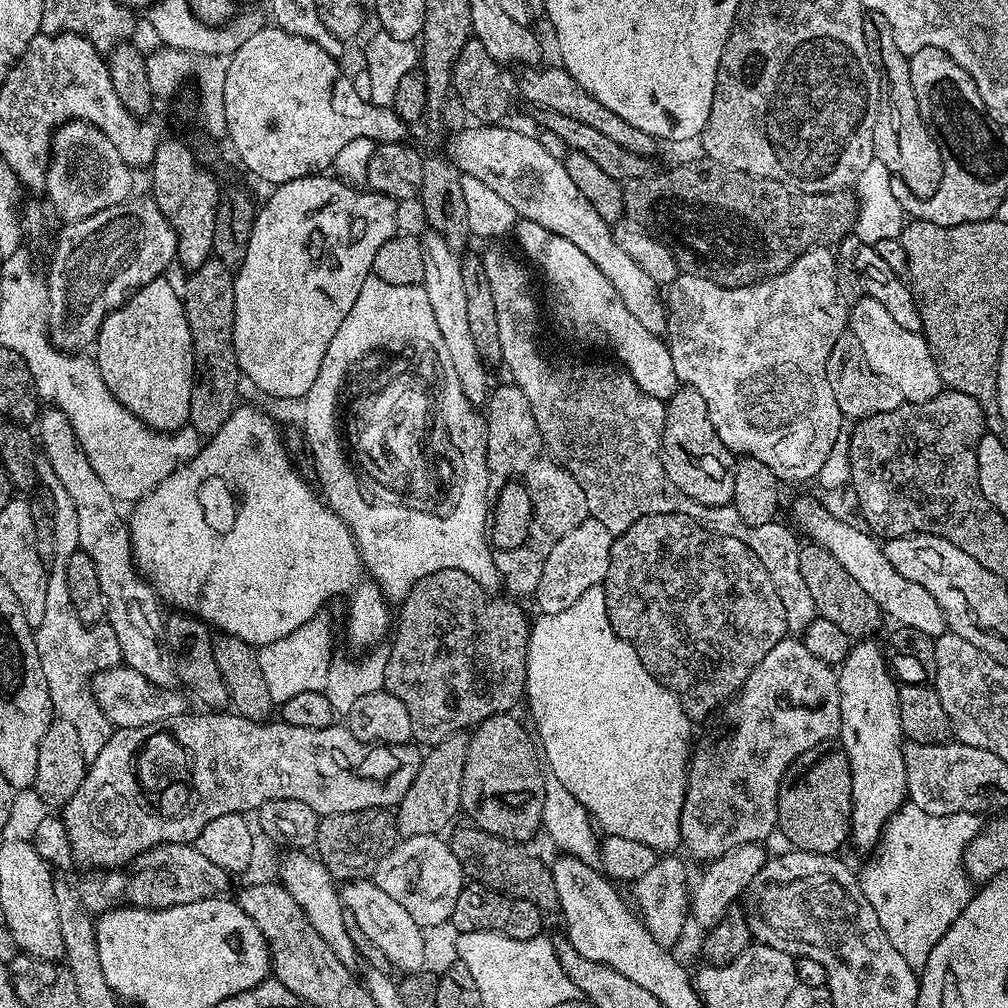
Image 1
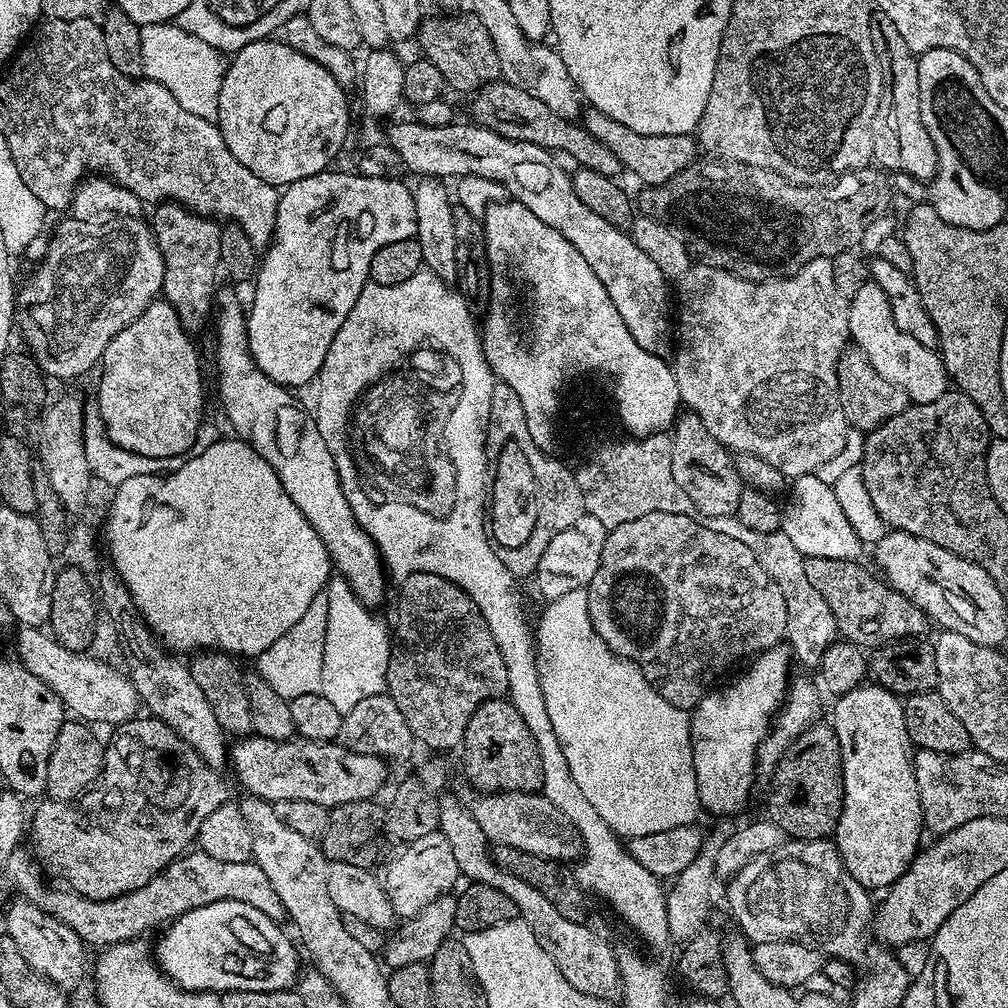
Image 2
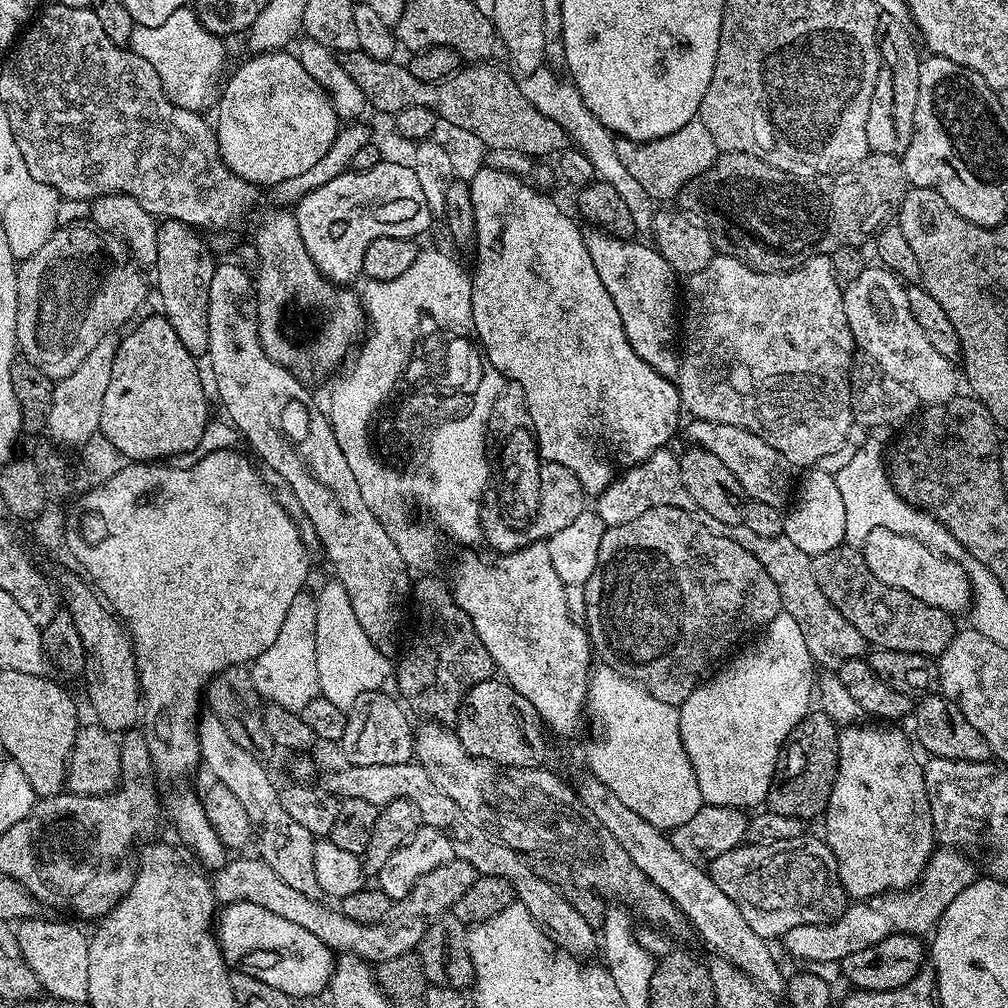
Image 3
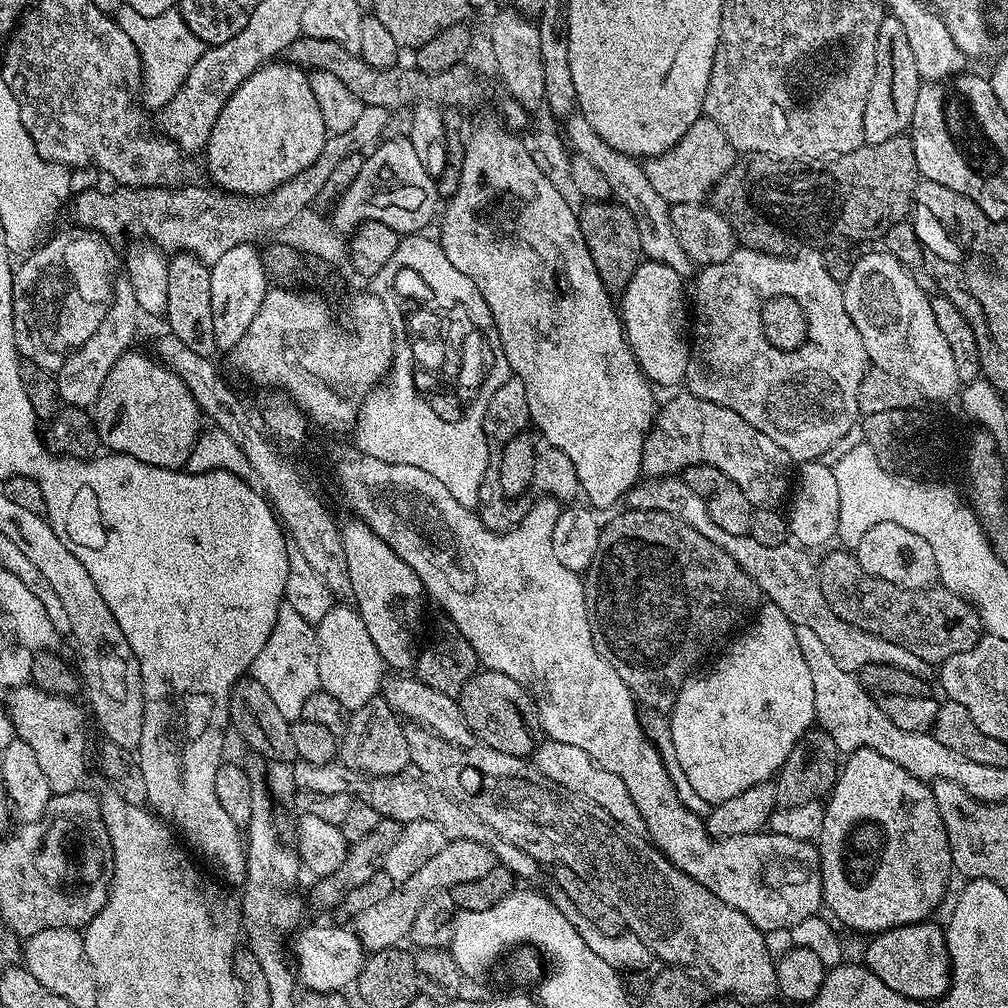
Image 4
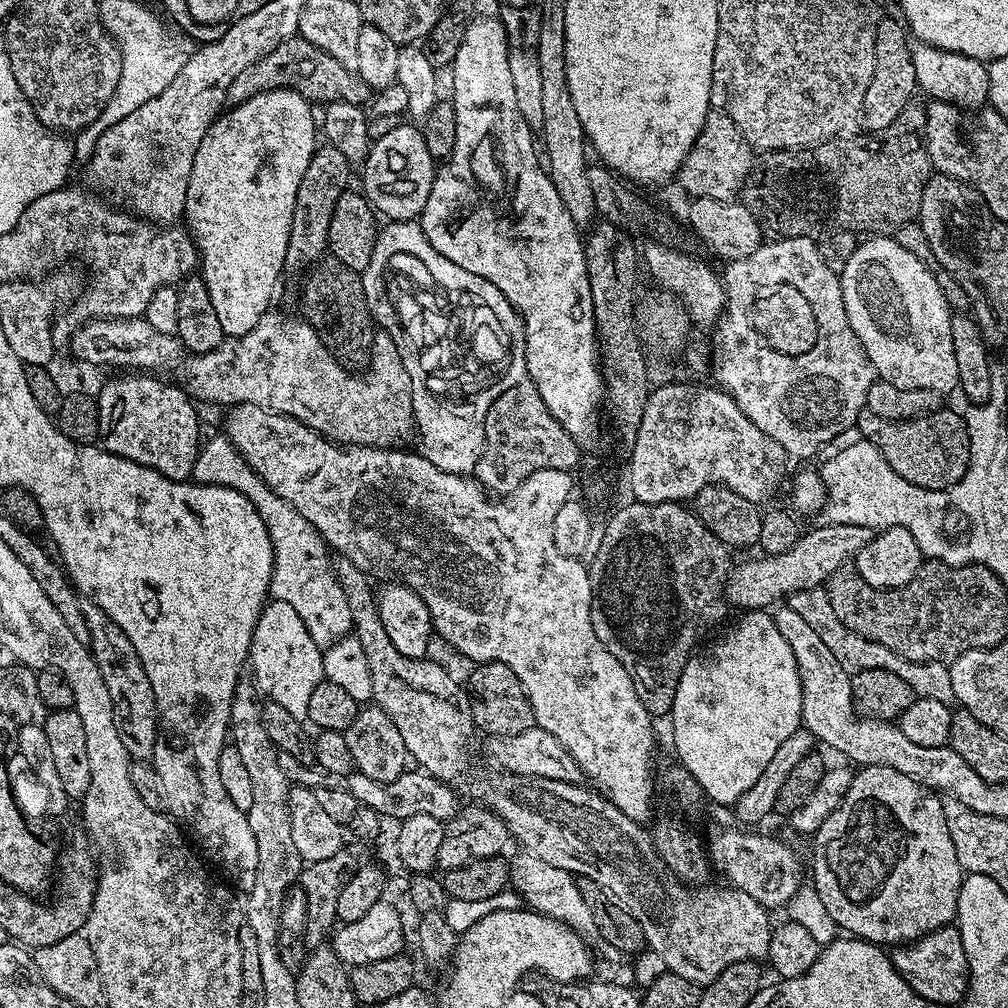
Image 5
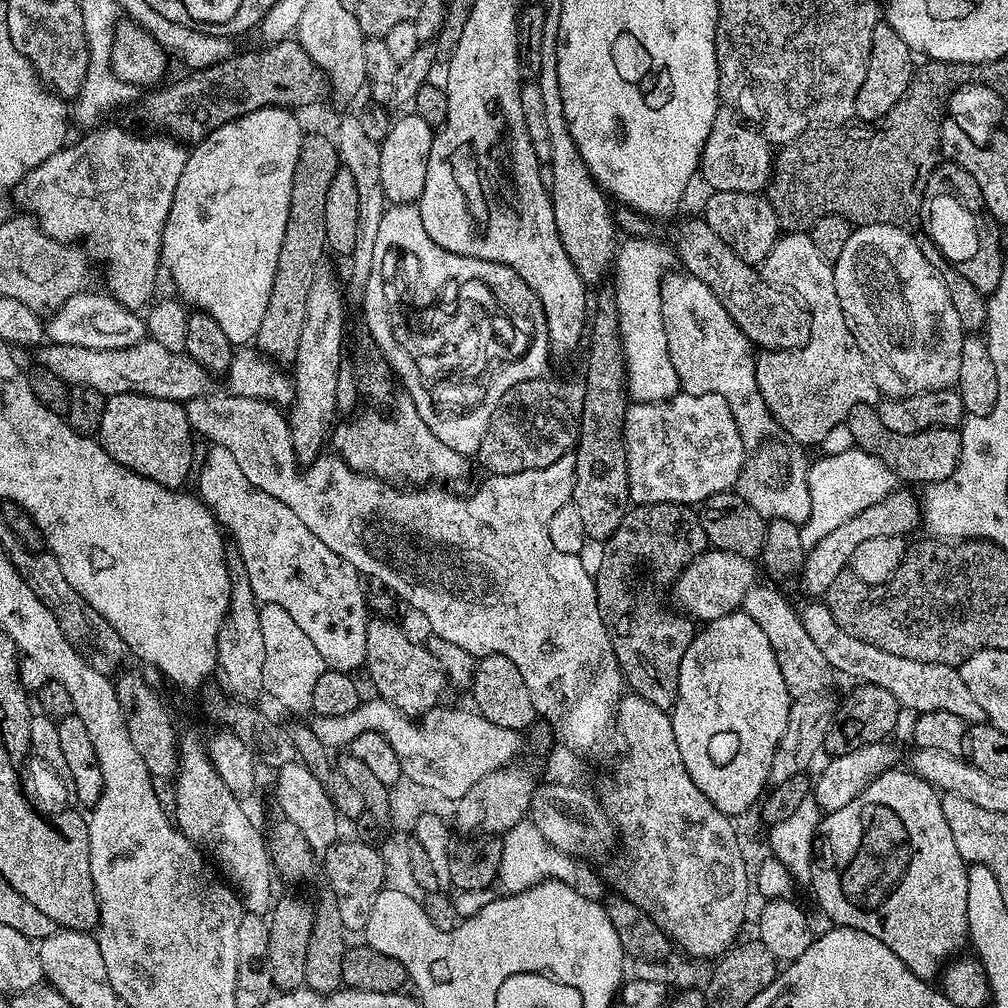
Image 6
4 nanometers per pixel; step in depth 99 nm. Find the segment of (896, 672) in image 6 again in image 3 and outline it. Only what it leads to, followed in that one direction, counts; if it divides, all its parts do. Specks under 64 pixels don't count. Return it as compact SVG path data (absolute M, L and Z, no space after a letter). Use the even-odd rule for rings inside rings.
M662 447L654 454L650 454L650 458L646 458L642 463L631 465L627 470L621 471L610 482L610 486L606 486L606 490L595 497L594 511L602 518L604 525L610 528L622 526L622 522L630 522L633 518L646 514L646 510L654 506L674 506L678 510L691 512L698 526L706 526L710 534L722 534L738 542L743 548L750 550L750 554L754 554L758 562L762 562L766 574L770 574L770 578L774 578L774 586L778 586L783 611L788 612L790 618L794 618L794 622L798 624L802 638L806 640L806 650L810 652L817 665L828 664L831 660L843 662L863 657L866 642L862 634L858 634L858 630L854 630L854 626L850 626L850 622L846 622L846 618L838 614L838 610L829 602L826 594L822 594L816 581L816 572L812 568L812 557L798 550L798 546L794 546L794 542L787 540L784 535L761 538L743 523L723 524L718 522L718 518L710 518L706 510L697 508L686 486L682 486L677 453L668 451L667 447Z

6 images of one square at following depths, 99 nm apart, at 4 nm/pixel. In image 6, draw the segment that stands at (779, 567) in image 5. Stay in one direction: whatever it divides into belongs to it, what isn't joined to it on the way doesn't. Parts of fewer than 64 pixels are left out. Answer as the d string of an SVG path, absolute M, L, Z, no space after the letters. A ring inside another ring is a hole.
M903 490L891 492L889 496L882 498L882 502L874 502L874 506L866 506L866 510L854 514L850 522L842 522L838 530L826 534L822 542L807 549L804 566L799 569L798 577L800 576L801 582L804 583L805 590L812 595L809 597L823 597L830 590L834 578L838 578L838 574L846 571L854 550L861 542L866 542L869 538L907 537L908 532L914 531L916 527L919 529L921 524L922 504L917 493L915 496L914 493L903 492ZM706 550L703 555L691 560L682 575L676 579L675 607L696 622L717 620L737 611L743 605L748 591L758 583L755 567L757 568L757 565L749 557L719 550Z

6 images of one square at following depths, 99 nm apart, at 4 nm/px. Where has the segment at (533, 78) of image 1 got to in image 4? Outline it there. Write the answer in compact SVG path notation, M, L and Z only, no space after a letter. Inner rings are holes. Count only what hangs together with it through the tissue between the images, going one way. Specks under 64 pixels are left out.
M709 116L699 118L678 138L678 142L660 156L649 156L643 161L646 178L654 191L666 198L668 205L698 204L709 199L717 182L736 165L738 153Z

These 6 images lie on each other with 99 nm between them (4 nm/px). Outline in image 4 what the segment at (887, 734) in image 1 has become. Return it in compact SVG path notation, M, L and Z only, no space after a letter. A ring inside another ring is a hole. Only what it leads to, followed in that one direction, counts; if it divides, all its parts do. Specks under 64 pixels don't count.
M869 748L847 753L835 784L826 800L822 830L818 837L822 890L825 909L829 908L842 923L856 932L877 934L903 924L927 921L931 912L944 900L948 879L954 876L952 851L934 802L931 787L914 778L898 762L882 758Z

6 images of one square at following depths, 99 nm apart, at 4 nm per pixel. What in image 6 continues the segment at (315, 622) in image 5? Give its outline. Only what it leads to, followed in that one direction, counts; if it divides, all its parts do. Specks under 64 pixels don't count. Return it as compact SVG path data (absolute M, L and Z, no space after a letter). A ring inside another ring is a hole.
M211 445L205 451L202 466L195 473L195 491L199 499L207 504L212 515L221 525L236 538L238 555L244 561L244 572L250 578L257 601L260 604L282 606L302 631L314 642L318 654L322 654L325 669L333 672L355 673L355 668L363 669L366 658L366 626L370 619L368 608L364 605L364 592L360 589L361 577L355 568L351 568L342 557L334 554L322 538L306 530L306 526L283 502L278 498L270 498L270 494L257 492L250 482L246 482L246 474L242 474L238 462L230 455L230 450L222 450L222 446Z

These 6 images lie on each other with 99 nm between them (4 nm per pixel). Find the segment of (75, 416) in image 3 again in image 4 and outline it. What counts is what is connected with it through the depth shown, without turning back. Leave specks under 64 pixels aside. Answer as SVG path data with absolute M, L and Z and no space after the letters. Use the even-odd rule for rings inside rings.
M126 278L119 279L113 288L110 310L107 311L106 318L102 318L102 326L98 326L98 330L94 330L94 334L81 348L71 352L66 358L66 362L62 362L60 369L54 373L58 394L67 407L88 410L95 405L98 394L102 390L102 382L106 382L106 374L110 374L110 366L114 366L114 362L118 362L118 358L122 358L122 354L133 347L132 339L136 336L138 318L141 317L141 314L133 284Z

